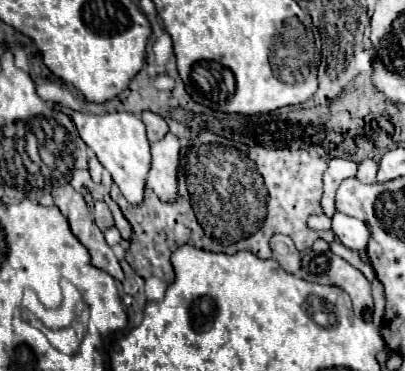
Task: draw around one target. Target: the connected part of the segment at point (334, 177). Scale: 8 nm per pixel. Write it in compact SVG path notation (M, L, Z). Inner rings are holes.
M333 159L329 161L329 167L323 175L323 195L321 207L327 217L333 217L335 213L335 191L341 185L343 179L357 175L357 163L347 159Z

